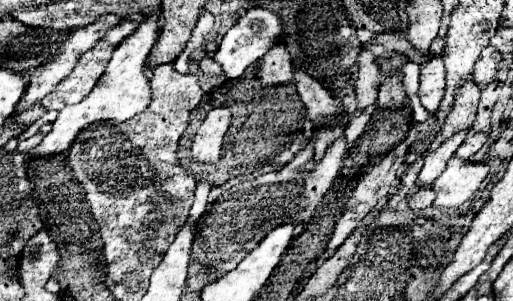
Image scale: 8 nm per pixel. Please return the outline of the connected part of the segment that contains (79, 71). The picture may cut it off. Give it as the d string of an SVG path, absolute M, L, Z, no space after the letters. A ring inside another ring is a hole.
M126 20L122 26L110 30L102 40L96 42L96 48L88 50L84 56L80 56L76 68L70 72L70 76L66 76L62 82L48 95L46 95L41 103L47 110L60 111L68 104L76 104L82 102L90 90L94 88L94 84L98 82L98 78L104 74L104 68L108 64L108 60L112 58L114 48L134 32L138 24Z

